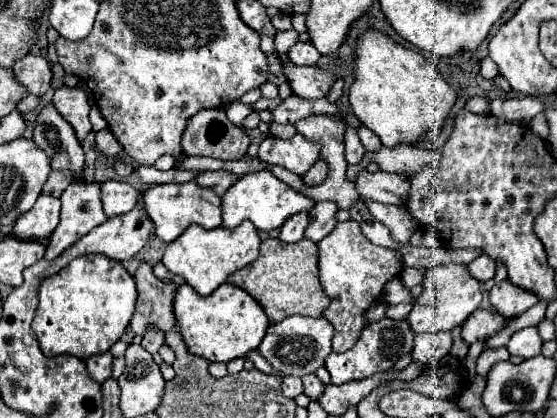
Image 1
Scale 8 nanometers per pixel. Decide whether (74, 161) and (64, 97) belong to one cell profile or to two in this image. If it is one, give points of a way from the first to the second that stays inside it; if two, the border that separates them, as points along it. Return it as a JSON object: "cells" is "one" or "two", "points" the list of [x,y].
{"cells":"two","points":[[52,105],[71,124],[80,141]]}

